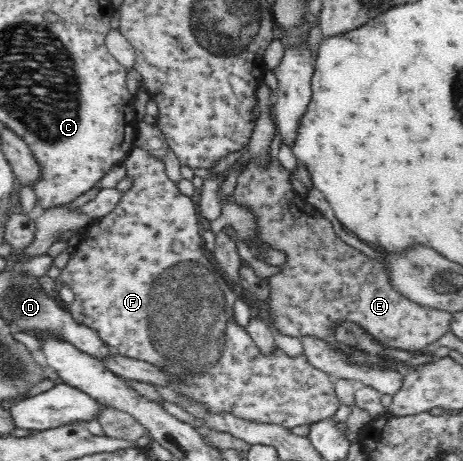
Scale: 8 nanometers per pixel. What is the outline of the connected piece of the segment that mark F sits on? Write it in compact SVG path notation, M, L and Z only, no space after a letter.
M134 146L124 163L127 175L133 178L133 186L123 193L123 198L115 210L111 211L108 216L98 218L99 220L95 219L95 222L89 226L89 230L82 234L83 241L81 241L79 250L70 256L67 266L59 277L59 280L71 288L76 296L73 304L67 305L67 310L71 313L85 314L82 324L94 329L101 341L107 343L112 351L159 367L168 376L174 391L183 398L188 398L189 401L205 407L205 411L209 415L211 413L229 413L229 415L249 421L249 423L279 425L288 429L305 425L309 427L323 419L332 418L342 404L335 393L334 378L331 374L315 368L307 360L304 352L291 356L275 344L273 350L266 354L255 344L249 332L246 332L246 328L237 324L237 320L234 319L234 302L240 299L239 288L222 276L221 272L218 272L217 264L211 264L209 258L204 256L202 228L197 221L197 210L195 210L193 200L189 196L179 193L176 184L167 177L163 161L153 157L153 154L148 153L145 149Z

